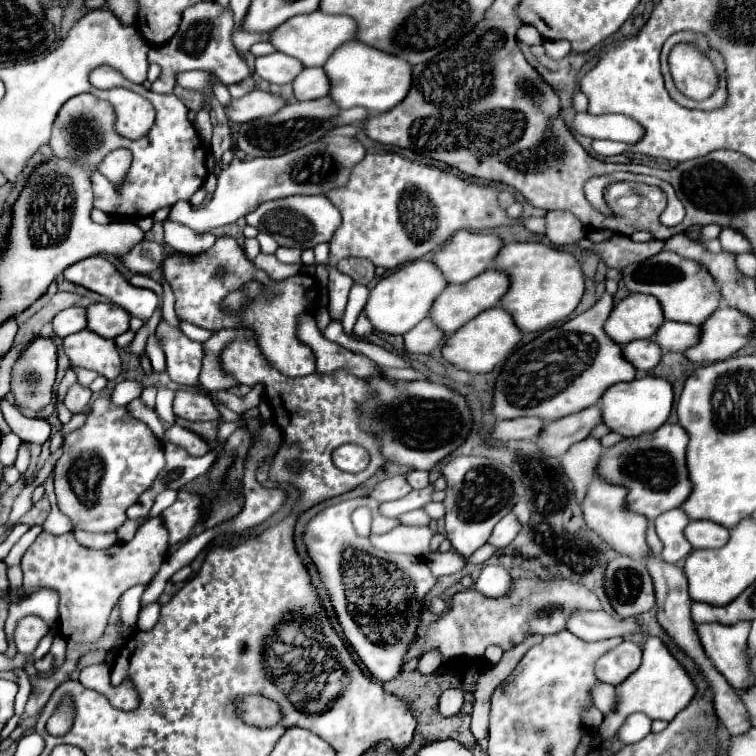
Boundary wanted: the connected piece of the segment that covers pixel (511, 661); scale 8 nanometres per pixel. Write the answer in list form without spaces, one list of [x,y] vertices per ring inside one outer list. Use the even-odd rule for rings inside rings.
[[[540,634],[526,638],[516,648],[504,652],[500,662],[481,673],[478,684],[476,684],[476,690],[474,690],[474,708],[472,708],[472,724],[470,724],[470,730],[472,730],[476,740],[480,740],[488,734],[488,714],[490,714],[492,692],[512,674],[514,666],[520,662],[520,658],[526,654],[526,650],[532,648],[540,640],[542,640]]]

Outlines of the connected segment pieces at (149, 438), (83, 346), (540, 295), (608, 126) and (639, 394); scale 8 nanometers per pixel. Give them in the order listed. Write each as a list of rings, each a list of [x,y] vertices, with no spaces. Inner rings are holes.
[[[108,396],[96,398],[86,424],[64,438],[64,454],[54,468],[58,508],[72,520],[74,532],[114,532],[126,522],[126,510],[164,468],[162,442],[152,430],[132,418],[126,408],[110,404]]]
[[[80,330],[66,336],[62,346],[72,366],[94,370],[108,380],[120,374],[120,356],[114,340],[106,340],[90,330]]]
[[[540,242],[504,244],[494,258],[492,268],[498,268],[510,280],[510,288],[498,304],[508,310],[522,332],[540,332],[566,320],[584,294],[584,276],[578,260],[564,250],[550,248]]]
[[[586,112],[576,114],[572,122],[574,132],[592,139],[618,140],[618,142],[638,142],[642,138],[642,128],[630,118],[620,114],[590,116]]]
[[[644,376],[640,380],[610,386],[602,394],[598,404],[602,408],[602,422],[612,432],[620,436],[638,436],[638,434],[660,428],[668,420],[670,410],[672,410],[672,400],[674,400],[674,392],[672,392],[670,382],[656,376]]]

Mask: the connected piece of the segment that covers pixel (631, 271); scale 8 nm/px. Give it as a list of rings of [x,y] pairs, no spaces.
[[[660,252],[644,262],[626,266],[622,270],[622,280],[628,292],[642,292],[642,294],[656,296],[664,310],[664,318],[674,320],[674,322],[700,324],[718,308],[720,298],[722,298],[718,286],[714,284],[706,268],[702,268],[694,260],[680,258],[674,252]]]

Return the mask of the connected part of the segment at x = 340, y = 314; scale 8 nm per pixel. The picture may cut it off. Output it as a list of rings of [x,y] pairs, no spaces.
[[[330,270],[330,282],[328,282],[328,292],[330,292],[330,304],[328,304],[328,312],[330,318],[340,322],[344,318],[344,306],[348,302],[348,292],[352,288],[352,278],[348,278],[346,274],[338,272],[338,270]]]

